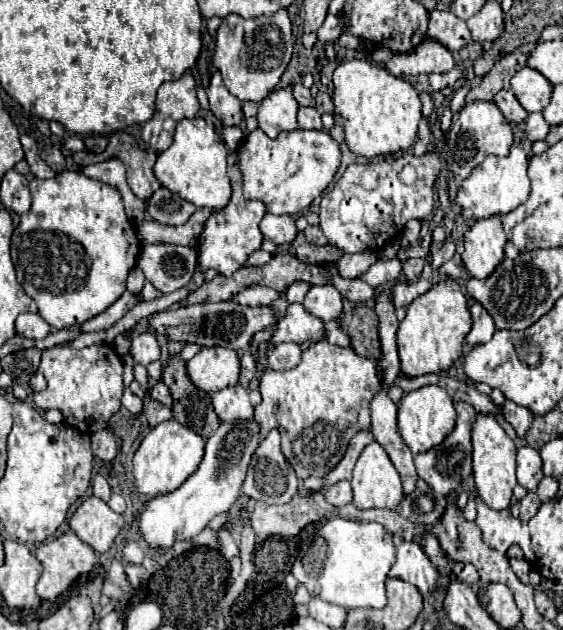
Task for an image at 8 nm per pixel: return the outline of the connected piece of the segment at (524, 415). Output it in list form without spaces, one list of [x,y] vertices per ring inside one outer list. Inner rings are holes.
[[[506,400],[506,404],[502,406],[502,414],[504,414],[504,420],[510,422],[510,426],[516,430],[518,438],[524,438],[530,424],[532,424],[532,420],[534,420],[532,412],[524,406],[518,406],[518,404]]]

